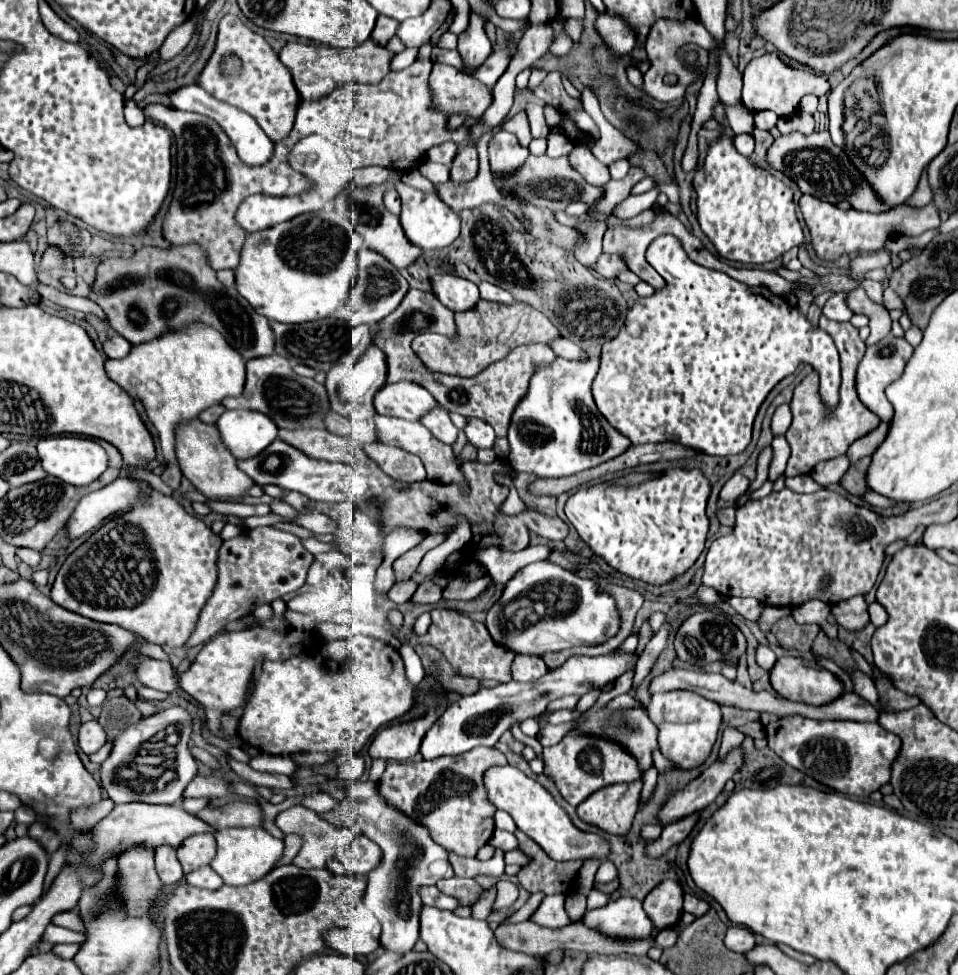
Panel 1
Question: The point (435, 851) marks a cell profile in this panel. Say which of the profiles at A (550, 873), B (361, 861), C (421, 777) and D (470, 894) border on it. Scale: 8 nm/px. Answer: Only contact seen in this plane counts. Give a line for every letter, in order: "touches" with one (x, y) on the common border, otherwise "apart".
A: apart
B: touches (379, 849)
C: touches (412, 818)
D: touches (443, 878)

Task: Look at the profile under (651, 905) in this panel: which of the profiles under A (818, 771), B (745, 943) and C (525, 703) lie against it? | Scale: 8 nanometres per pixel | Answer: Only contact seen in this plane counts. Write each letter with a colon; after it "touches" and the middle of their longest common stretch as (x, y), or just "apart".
A: apart
B: apart
C: apart

